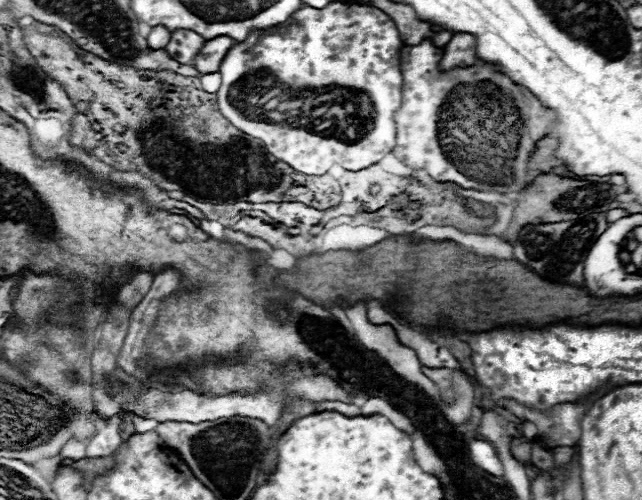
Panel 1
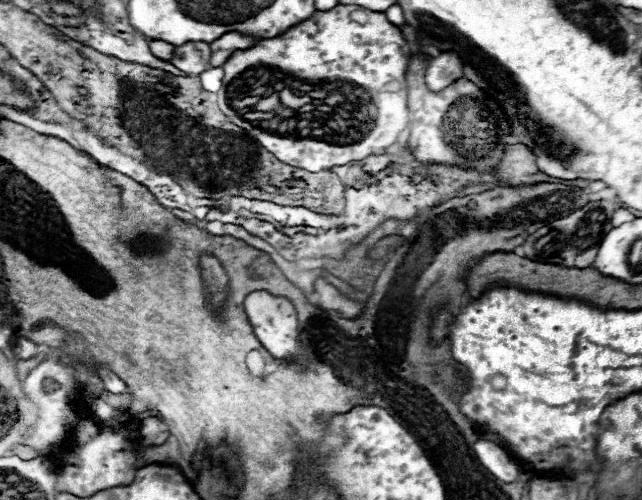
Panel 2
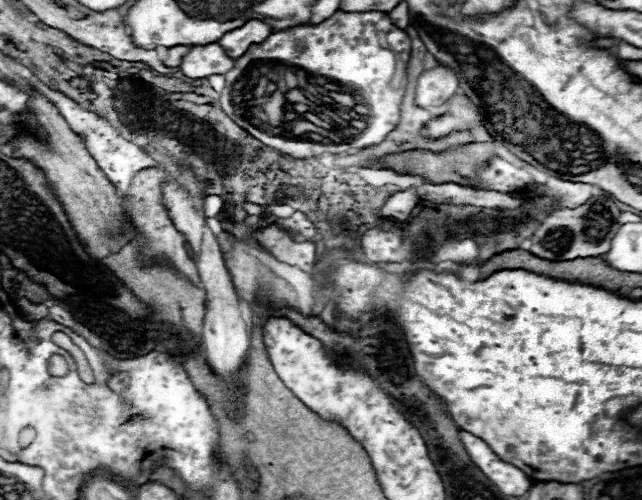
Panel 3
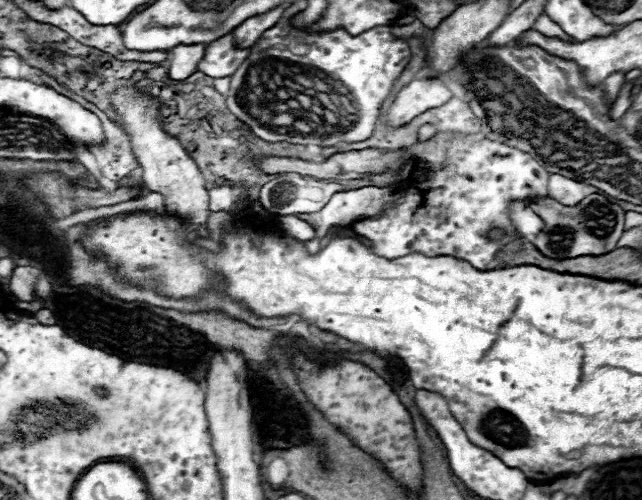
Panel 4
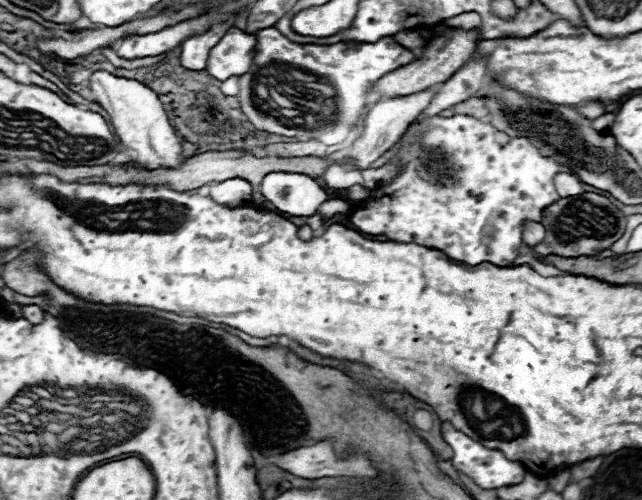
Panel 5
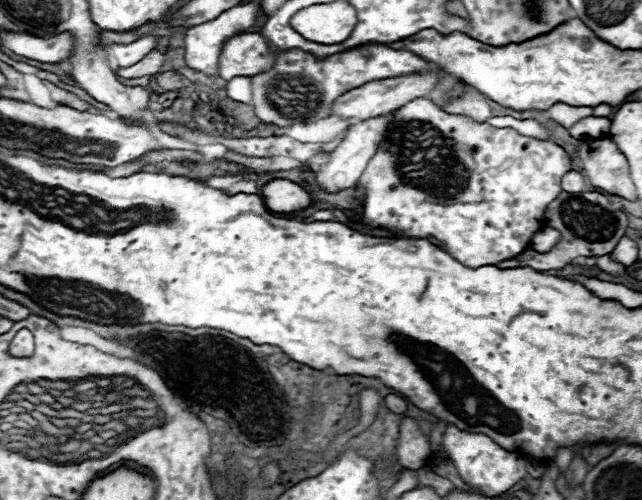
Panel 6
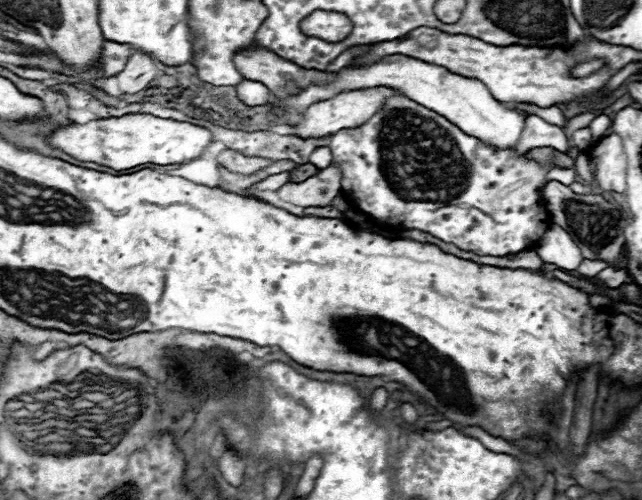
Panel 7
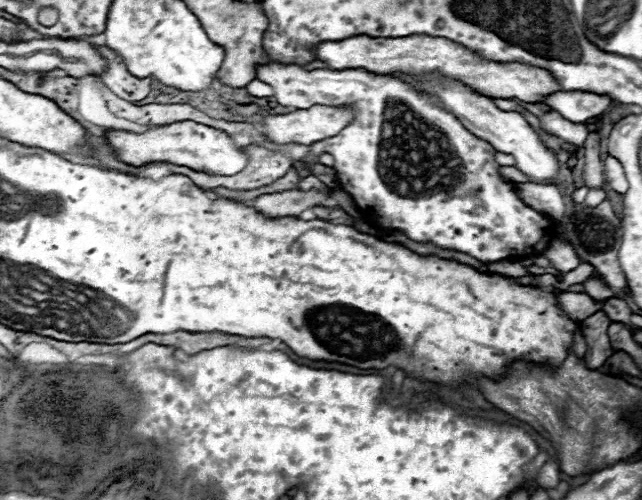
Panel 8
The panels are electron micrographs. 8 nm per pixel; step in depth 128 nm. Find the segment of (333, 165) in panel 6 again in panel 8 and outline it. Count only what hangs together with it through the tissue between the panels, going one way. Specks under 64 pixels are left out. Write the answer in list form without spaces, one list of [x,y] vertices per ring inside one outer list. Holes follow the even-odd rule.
[[[288,190],[282,194],[264,194],[258,196],[254,202],[254,208],[264,214],[266,218],[284,218],[294,216],[298,218],[300,212],[306,208],[312,208],[316,204],[326,204],[326,198],[316,192],[304,192],[304,190]]]

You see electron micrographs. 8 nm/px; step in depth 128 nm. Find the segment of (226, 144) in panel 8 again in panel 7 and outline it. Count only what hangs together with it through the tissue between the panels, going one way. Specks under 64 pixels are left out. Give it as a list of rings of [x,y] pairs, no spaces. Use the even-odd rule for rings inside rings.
[[[128,114],[122,118],[94,120],[88,124],[60,126],[48,136],[48,142],[78,160],[96,162],[102,166],[110,166],[114,170],[130,170],[148,162],[166,166],[194,160],[214,140],[210,130],[190,122],[166,120],[150,114]]]

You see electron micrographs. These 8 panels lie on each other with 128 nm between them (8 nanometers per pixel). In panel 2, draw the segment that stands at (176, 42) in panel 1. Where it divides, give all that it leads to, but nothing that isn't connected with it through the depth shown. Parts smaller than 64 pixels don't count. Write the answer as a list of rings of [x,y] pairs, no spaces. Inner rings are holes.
[[[188,42],[188,44],[176,46],[172,64],[190,76],[198,76],[198,74],[210,70],[210,64],[208,64],[210,56],[212,56],[212,50],[208,44]]]

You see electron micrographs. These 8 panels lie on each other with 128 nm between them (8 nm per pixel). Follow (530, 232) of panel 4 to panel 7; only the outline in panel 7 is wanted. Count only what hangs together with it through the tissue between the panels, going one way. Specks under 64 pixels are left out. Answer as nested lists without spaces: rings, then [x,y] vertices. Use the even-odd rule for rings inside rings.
[[[552,224],[550,230],[538,240],[536,254],[546,264],[556,264],[560,270],[568,270],[568,272],[576,270],[578,264],[584,260],[580,248],[572,242],[570,234],[556,224]]]

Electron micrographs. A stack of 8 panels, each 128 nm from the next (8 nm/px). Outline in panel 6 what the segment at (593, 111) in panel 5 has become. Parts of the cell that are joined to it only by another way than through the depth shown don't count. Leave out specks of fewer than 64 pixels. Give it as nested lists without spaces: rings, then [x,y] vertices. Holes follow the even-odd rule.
[[[554,104],[552,108],[546,110],[550,120],[558,122],[564,128],[574,126],[578,120],[592,116],[592,108],[588,106],[568,106],[568,104]]]

